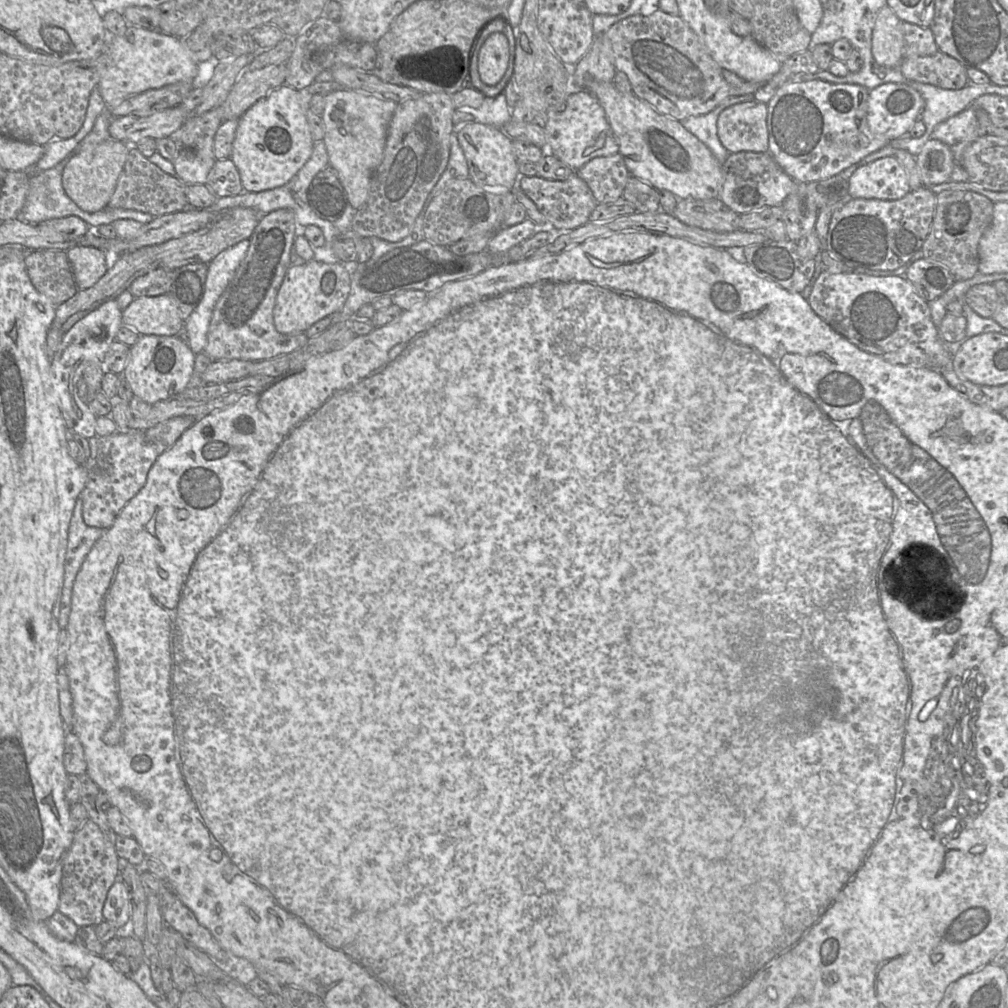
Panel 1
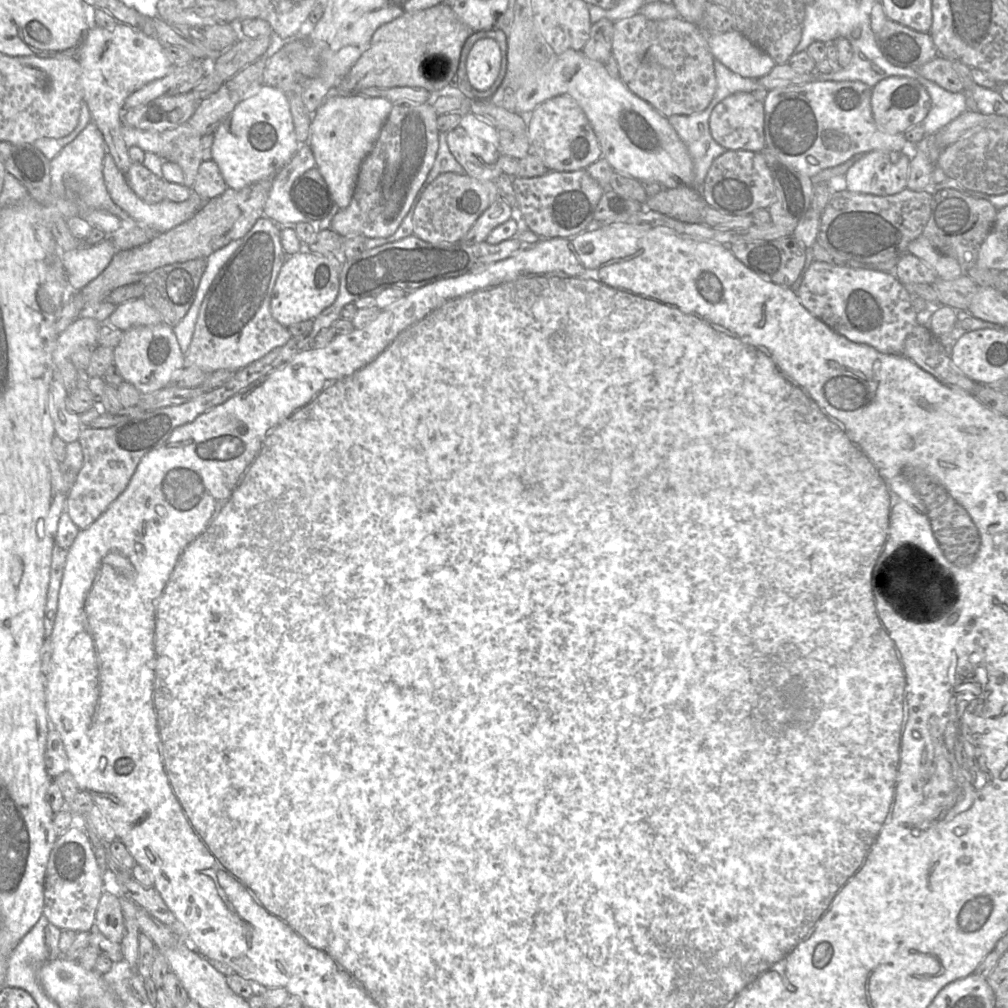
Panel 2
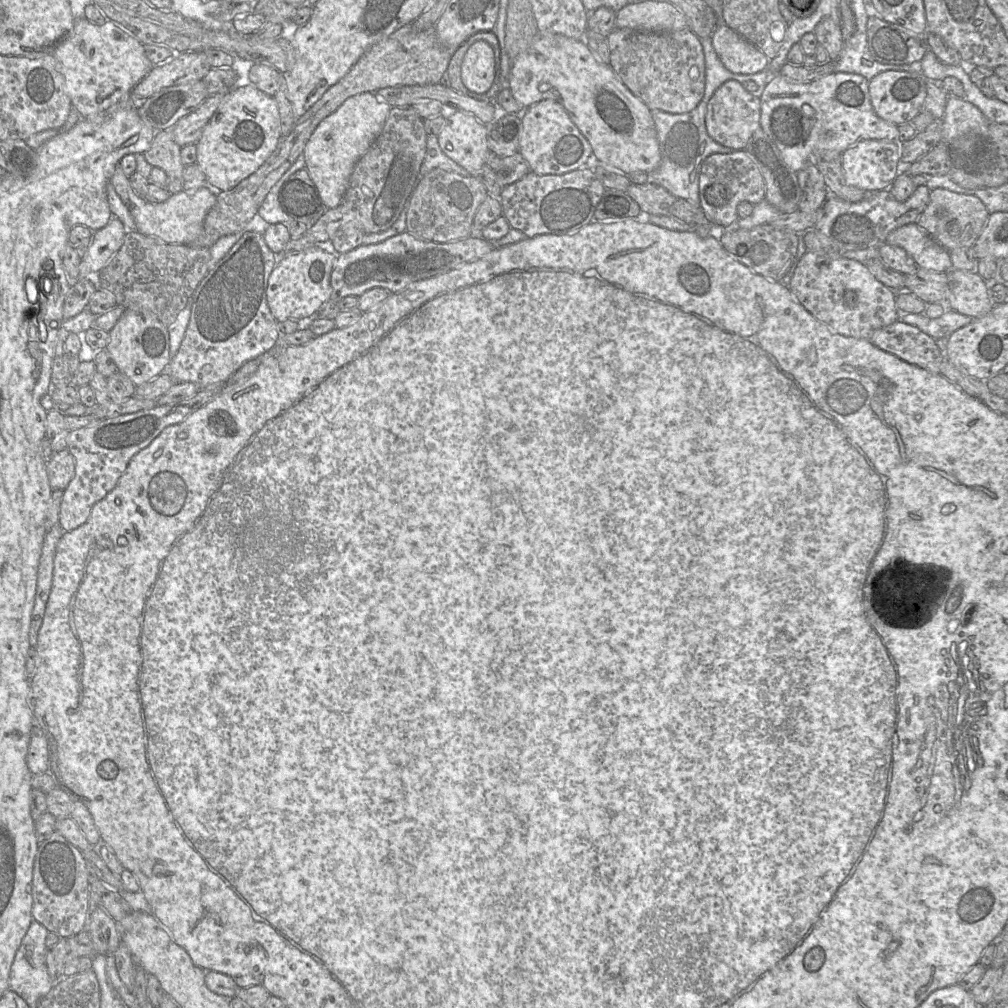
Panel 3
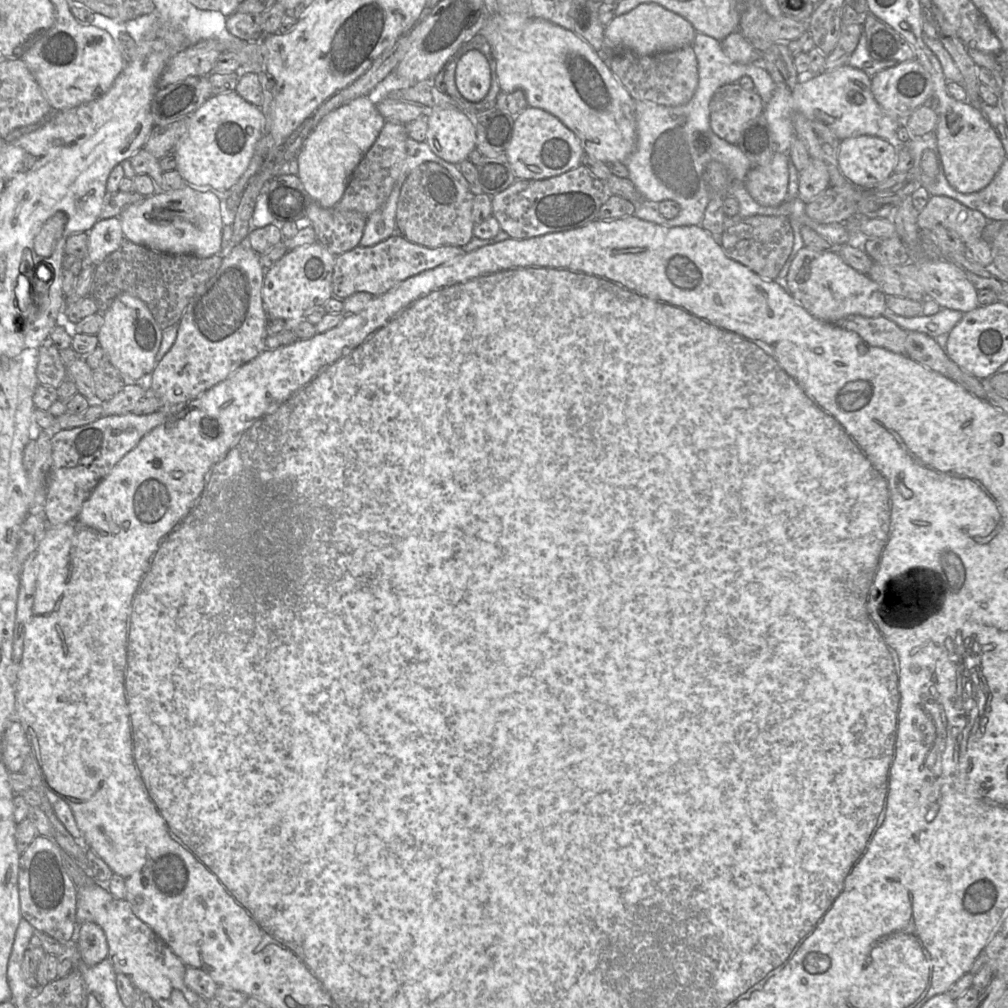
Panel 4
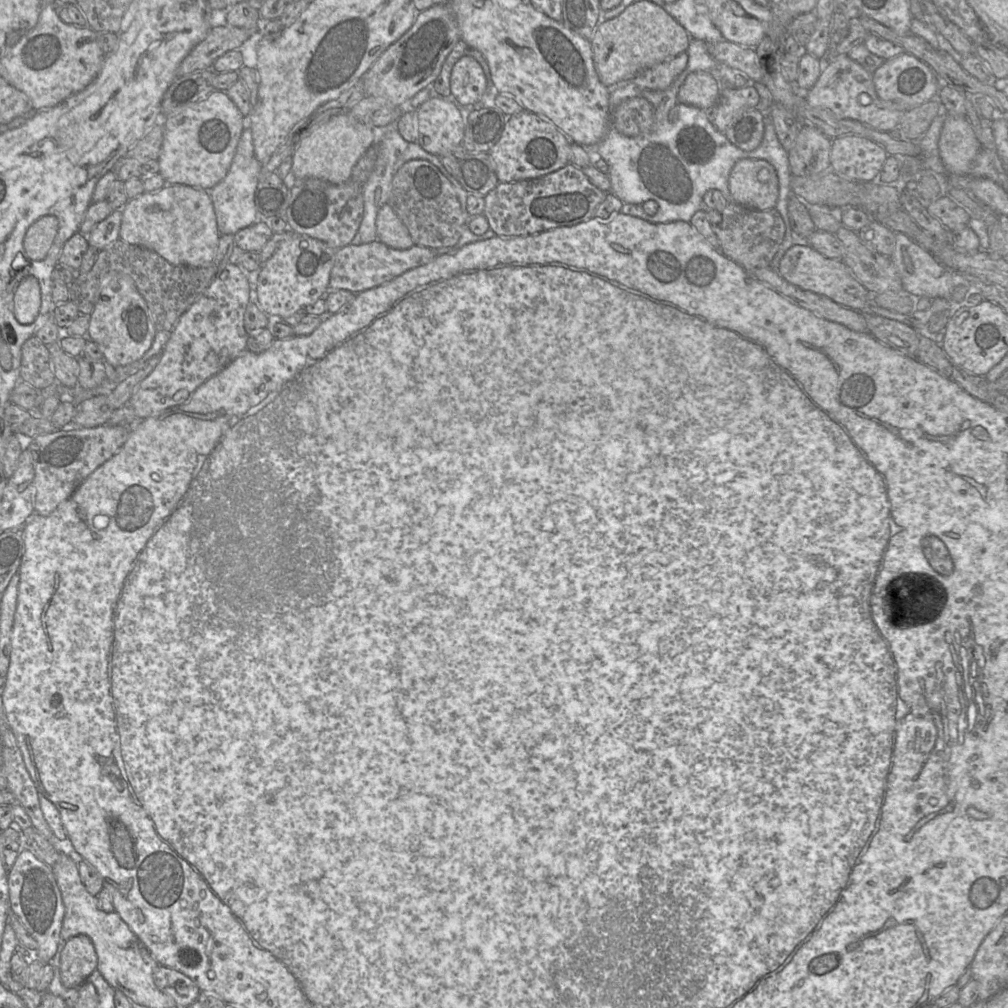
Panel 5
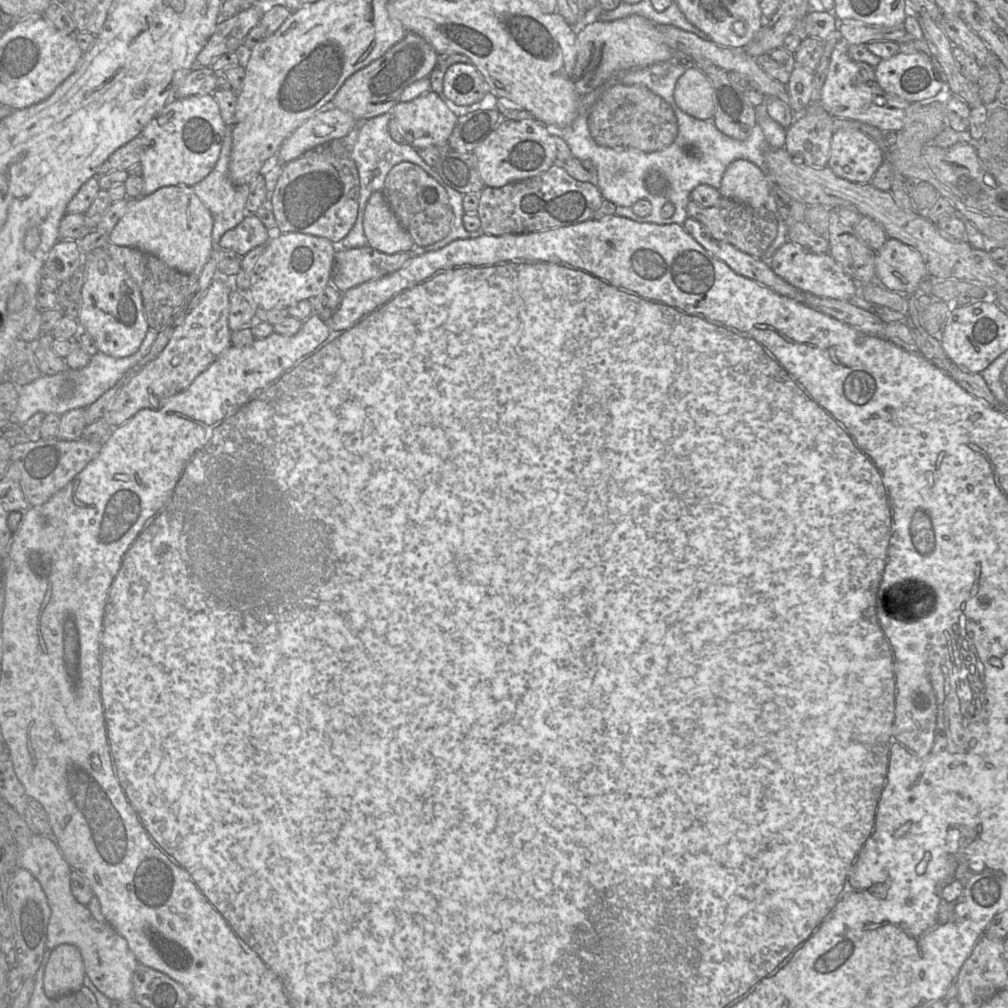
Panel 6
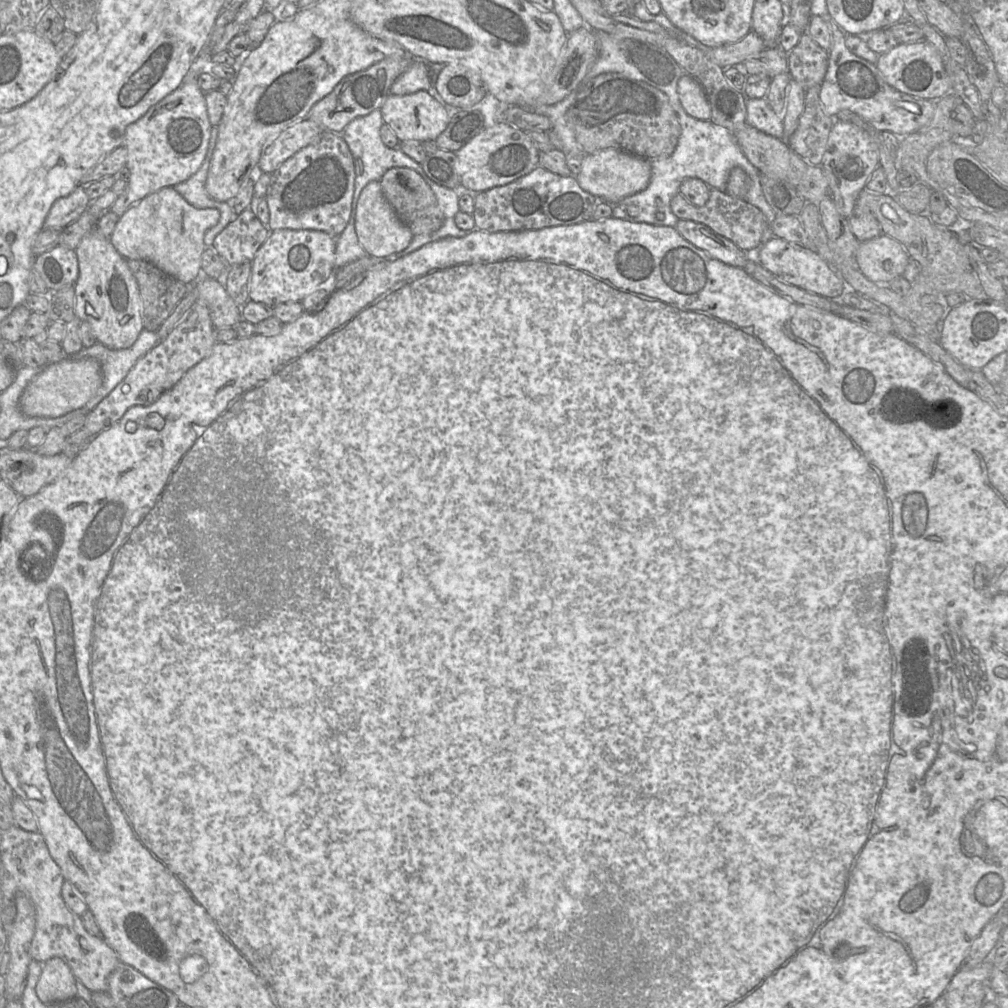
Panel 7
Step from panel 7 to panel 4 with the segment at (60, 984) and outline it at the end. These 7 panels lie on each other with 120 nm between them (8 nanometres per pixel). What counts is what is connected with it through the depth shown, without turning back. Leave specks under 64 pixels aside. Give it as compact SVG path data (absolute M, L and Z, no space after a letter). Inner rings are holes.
M93 922L79 925L75 942L82 963L94 966L109 957L109 945L102 928Z

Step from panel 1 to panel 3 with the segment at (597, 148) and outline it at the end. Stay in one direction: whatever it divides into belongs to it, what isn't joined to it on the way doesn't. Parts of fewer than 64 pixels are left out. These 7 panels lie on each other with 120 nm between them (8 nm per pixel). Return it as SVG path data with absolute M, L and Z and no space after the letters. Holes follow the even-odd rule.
M542 100L518 117L522 124L518 152L528 163L530 172L539 175L563 175L584 166L592 166L593 149L590 143L559 102Z

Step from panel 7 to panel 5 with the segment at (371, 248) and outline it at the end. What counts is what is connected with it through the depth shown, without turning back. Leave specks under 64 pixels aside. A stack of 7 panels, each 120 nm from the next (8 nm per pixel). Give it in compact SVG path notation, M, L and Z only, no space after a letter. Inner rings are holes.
M388 203L377 213L376 233L378 241L393 249L404 250L414 245L407 228Z

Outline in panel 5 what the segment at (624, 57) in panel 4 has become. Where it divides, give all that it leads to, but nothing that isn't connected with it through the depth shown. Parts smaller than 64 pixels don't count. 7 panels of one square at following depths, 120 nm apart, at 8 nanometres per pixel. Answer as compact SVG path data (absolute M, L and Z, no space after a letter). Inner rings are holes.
M683 52L674 58L646 69L629 80L643 90L665 90L685 70L688 54Z

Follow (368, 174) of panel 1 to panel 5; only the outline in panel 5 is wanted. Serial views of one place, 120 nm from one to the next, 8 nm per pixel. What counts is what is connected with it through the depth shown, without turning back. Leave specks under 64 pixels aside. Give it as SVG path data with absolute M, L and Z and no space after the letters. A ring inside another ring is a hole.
M348 113L332 116L311 130L291 156L291 173L296 180L316 178L334 185L350 180L352 170L366 150L377 141L377 130L352 118Z

